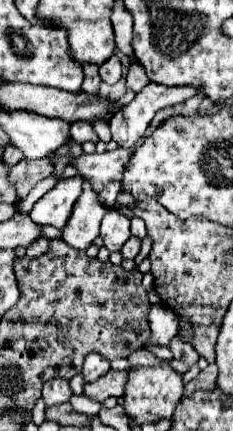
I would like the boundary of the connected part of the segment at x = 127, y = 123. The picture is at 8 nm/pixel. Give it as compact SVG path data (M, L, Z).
M151 82L127 104L127 116L113 116L109 120L113 140L121 148L133 148L145 136L147 126L161 108L181 104L195 94L197 88L165 88Z

